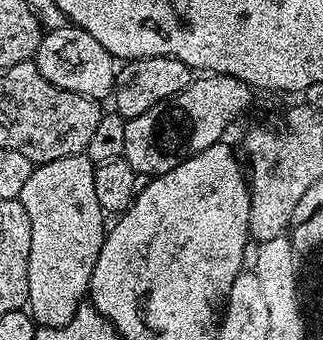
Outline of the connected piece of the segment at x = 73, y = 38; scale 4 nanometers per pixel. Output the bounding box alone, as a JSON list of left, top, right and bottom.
[33,26,117,102]

